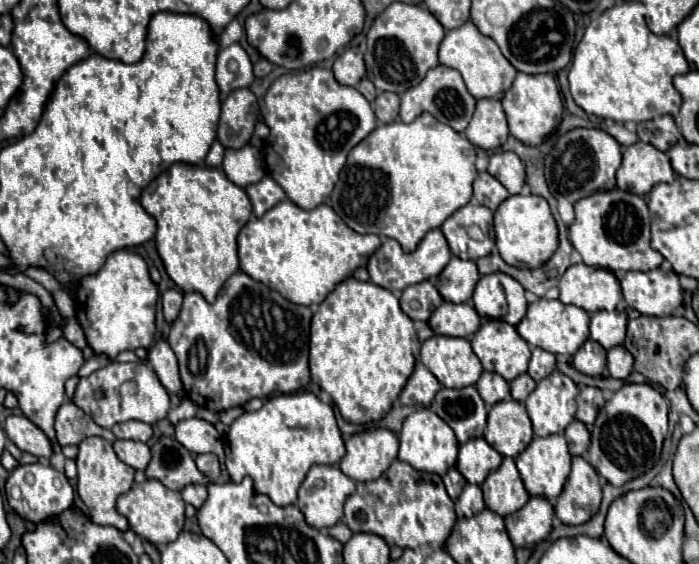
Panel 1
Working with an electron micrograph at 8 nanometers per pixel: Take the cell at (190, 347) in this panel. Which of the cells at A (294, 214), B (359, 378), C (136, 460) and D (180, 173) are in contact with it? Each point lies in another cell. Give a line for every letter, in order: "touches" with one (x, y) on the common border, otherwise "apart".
A: touches (275, 290)
B: touches (308, 346)
C: apart
D: touches (217, 293)

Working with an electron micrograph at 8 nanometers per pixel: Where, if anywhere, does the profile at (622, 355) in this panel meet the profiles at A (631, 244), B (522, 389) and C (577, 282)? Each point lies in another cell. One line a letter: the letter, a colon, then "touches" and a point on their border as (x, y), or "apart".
A: apart
B: apart
C: apart

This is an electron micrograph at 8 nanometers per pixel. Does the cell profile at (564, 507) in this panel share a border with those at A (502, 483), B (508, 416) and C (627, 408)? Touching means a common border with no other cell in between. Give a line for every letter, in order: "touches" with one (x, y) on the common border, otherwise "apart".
A: apart
B: apart
C: touches (592, 466)

